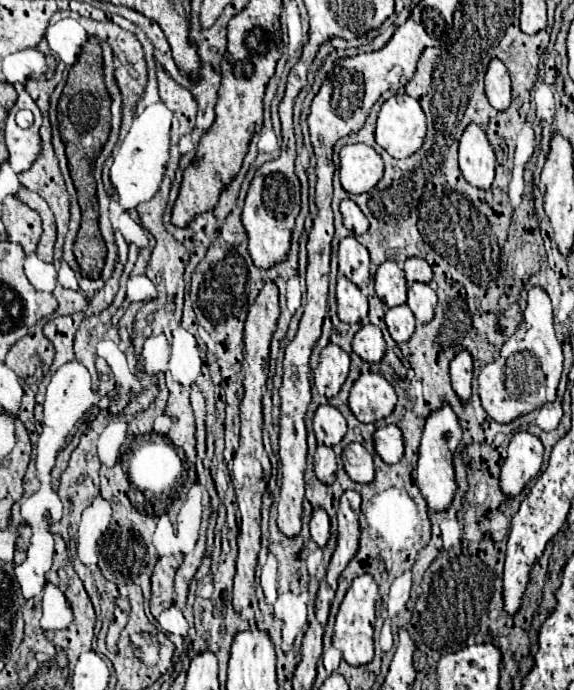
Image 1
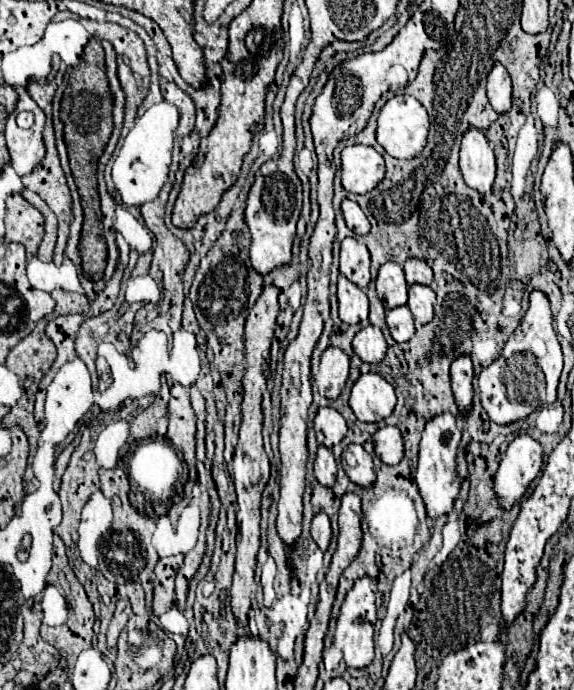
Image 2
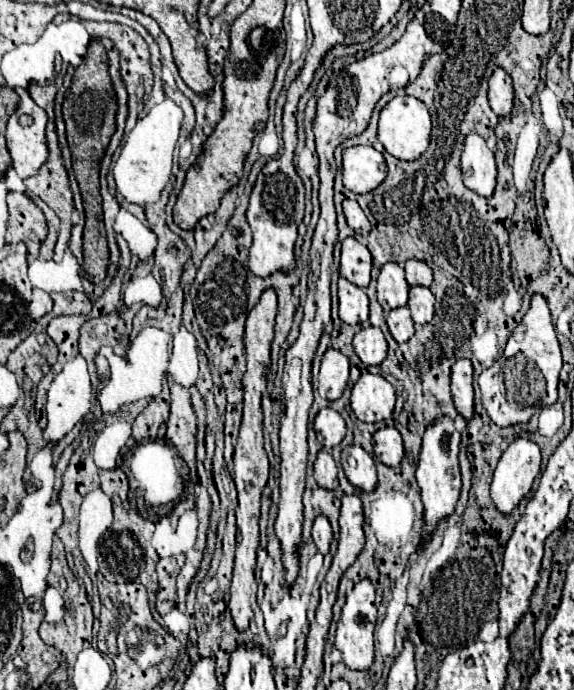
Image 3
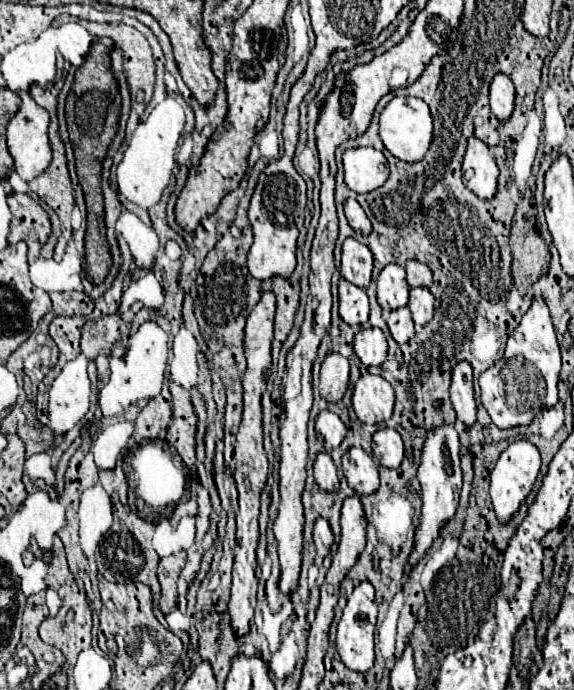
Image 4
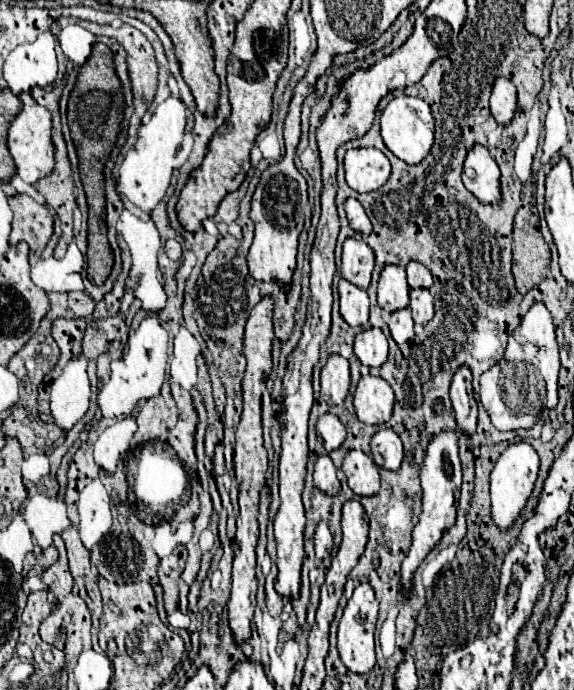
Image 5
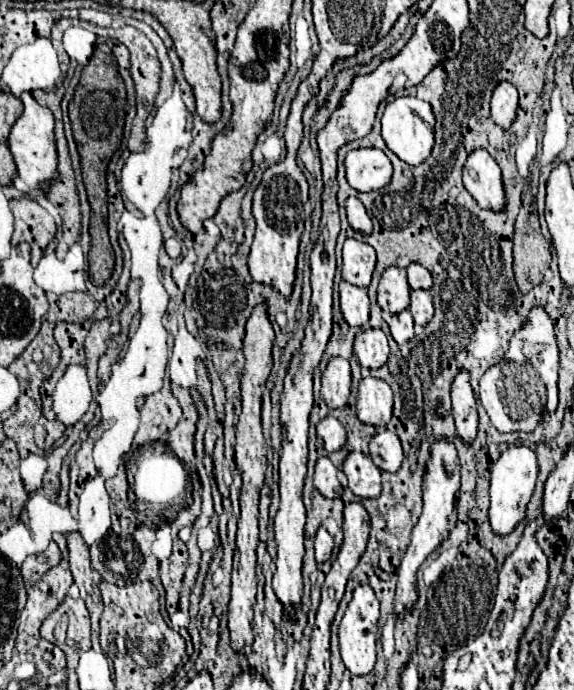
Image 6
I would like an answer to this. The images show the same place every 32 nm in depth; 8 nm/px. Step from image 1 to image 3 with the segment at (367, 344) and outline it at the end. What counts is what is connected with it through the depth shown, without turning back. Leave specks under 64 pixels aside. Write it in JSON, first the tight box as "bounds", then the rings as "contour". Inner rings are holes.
{"bounds":[354,328,386,366],"contour":[[[364,328],[354,336],[354,352],[368,366],[378,366],[386,358],[386,338],[380,328]]]}

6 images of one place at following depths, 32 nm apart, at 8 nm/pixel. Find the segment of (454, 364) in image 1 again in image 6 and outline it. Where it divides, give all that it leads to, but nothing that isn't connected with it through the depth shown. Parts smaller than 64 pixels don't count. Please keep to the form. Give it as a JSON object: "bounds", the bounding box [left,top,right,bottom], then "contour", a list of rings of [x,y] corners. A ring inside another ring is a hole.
{"bounds":[452,372,478,444],"contour":[[[460,372],[452,384],[452,416],[456,422],[458,436],[464,444],[470,444],[478,434],[478,414],[468,372]]]}

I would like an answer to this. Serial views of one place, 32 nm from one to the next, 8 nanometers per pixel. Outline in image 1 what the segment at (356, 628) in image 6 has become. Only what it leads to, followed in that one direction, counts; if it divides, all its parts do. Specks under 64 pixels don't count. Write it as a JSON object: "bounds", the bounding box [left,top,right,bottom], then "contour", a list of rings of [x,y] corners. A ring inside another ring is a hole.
{"bounds":[332,574,378,666],"contour":[[[364,574],[356,578],[350,586],[350,590],[344,596],[344,602],[340,604],[338,616],[336,616],[336,626],[334,626],[334,638],[332,644],[338,648],[344,656],[344,660],[350,666],[364,666],[374,658],[374,642],[372,642],[372,626],[376,620],[376,598],[378,598],[378,584],[370,574]]]}

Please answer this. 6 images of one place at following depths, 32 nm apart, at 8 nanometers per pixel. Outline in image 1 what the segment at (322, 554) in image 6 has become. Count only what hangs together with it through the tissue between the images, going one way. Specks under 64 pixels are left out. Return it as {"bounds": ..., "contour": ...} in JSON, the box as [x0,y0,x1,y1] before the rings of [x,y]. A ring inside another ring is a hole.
{"bounds":[310,510,330,548],"contour":[[[314,510],[312,520],[310,520],[310,534],[312,534],[312,540],[320,548],[324,548],[328,544],[328,538],[330,538],[330,520],[328,520],[328,514],[324,510]]]}

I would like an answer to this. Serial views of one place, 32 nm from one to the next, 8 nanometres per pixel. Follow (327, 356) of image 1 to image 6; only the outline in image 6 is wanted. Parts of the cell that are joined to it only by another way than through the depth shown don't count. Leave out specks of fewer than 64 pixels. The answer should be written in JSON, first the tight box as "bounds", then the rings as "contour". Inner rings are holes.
{"bounds":[320,358,352,408],"contour":[[[332,358],[322,376],[320,396],[328,408],[342,408],[348,402],[352,386],[350,364],[344,358]]]}

